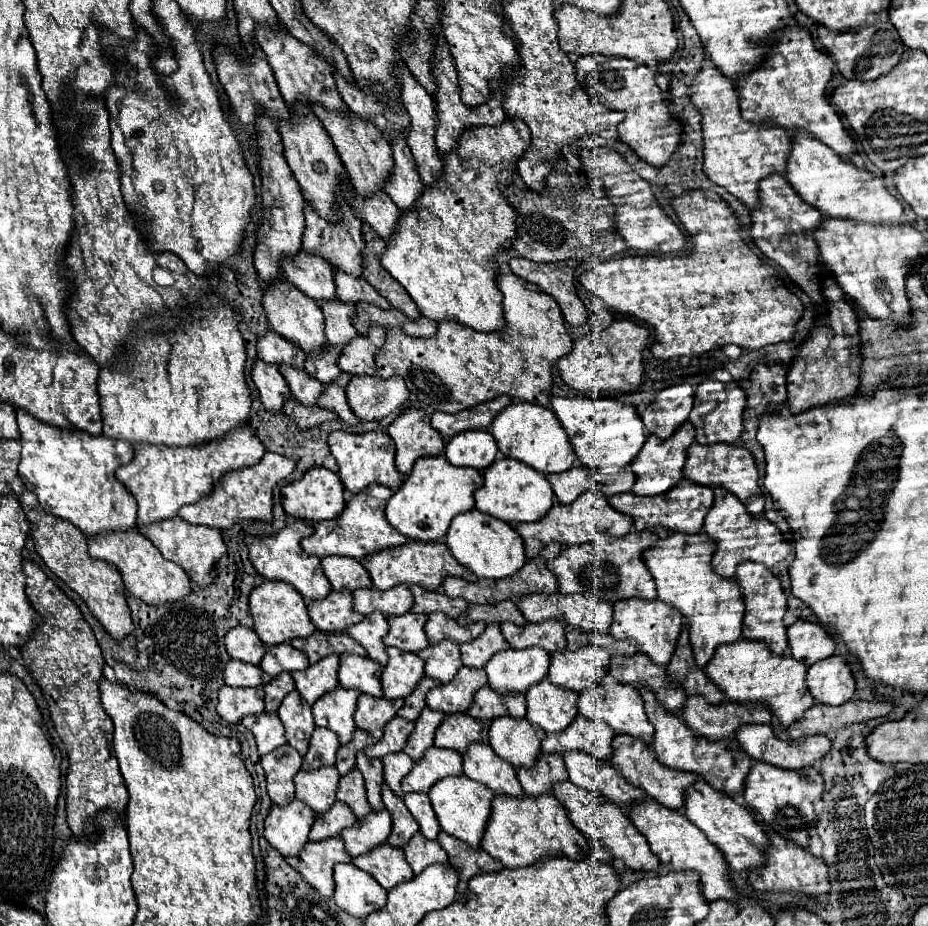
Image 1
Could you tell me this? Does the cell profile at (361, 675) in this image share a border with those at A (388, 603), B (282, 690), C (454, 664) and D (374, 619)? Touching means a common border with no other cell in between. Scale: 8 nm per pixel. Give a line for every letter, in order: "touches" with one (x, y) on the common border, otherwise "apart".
A: apart
B: apart
C: apart
D: touches (374, 660)

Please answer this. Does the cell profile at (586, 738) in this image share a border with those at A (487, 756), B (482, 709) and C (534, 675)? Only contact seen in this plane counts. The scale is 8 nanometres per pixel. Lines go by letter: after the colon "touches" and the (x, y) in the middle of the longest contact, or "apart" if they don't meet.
A: apart
B: apart
C: apart

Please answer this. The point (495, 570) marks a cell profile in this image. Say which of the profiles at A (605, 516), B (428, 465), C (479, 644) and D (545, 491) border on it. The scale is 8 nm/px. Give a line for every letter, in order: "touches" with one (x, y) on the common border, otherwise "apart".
A: touches (522, 541)
B: touches (453, 518)
C: apart
D: touches (494, 516)

